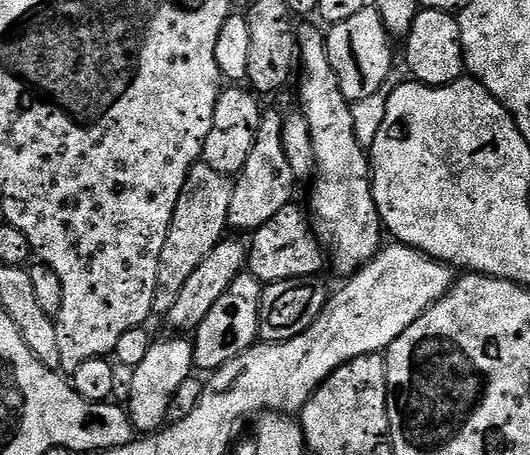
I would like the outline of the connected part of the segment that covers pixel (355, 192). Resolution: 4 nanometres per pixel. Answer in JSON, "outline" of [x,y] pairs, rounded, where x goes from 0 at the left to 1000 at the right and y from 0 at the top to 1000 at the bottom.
{"outline":[[[568,55],[560,64],[568,226],[575,233],[572,251],[587,284],[587,319],[598,356],[587,396],[591,422],[583,429],[581,462],[587,466],[587,488],[598,523],[625,554],[625,587],[643,609],[657,609],[672,604],[721,549],[723,501],[704,431],[700,349],[691,325],[670,310],[662,229],[640,196],[632,152],[625,152],[613,97],[615,70],[604,57],[598,59]]]}

